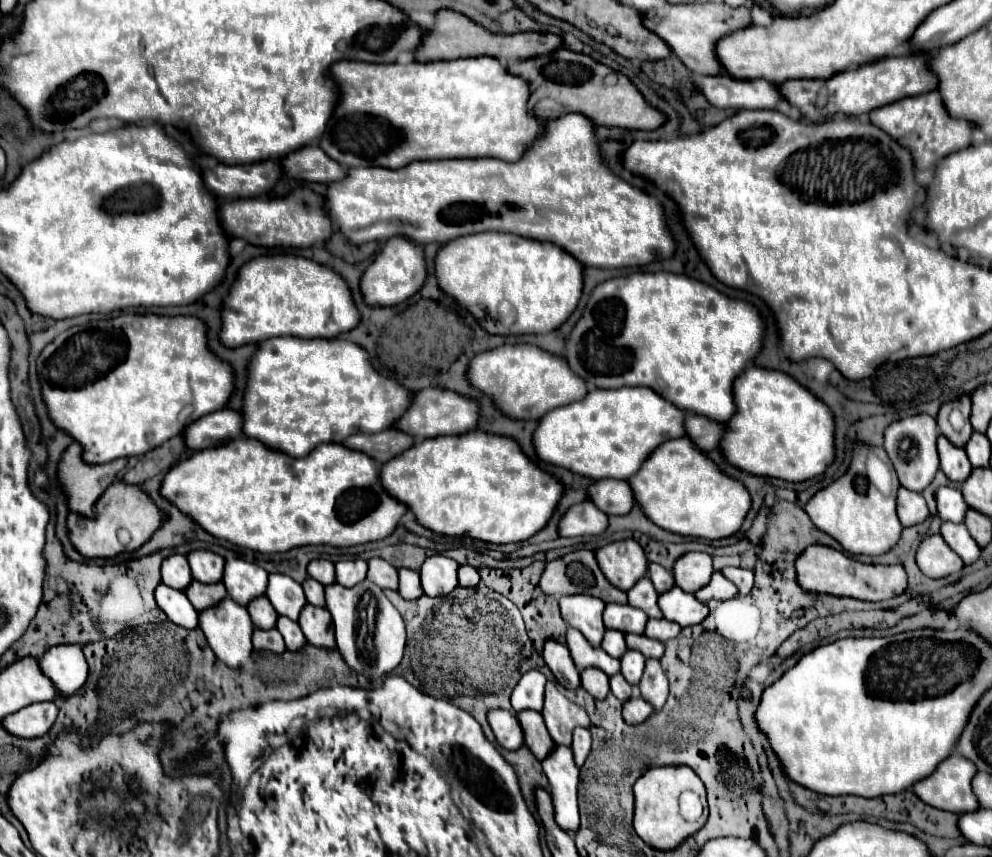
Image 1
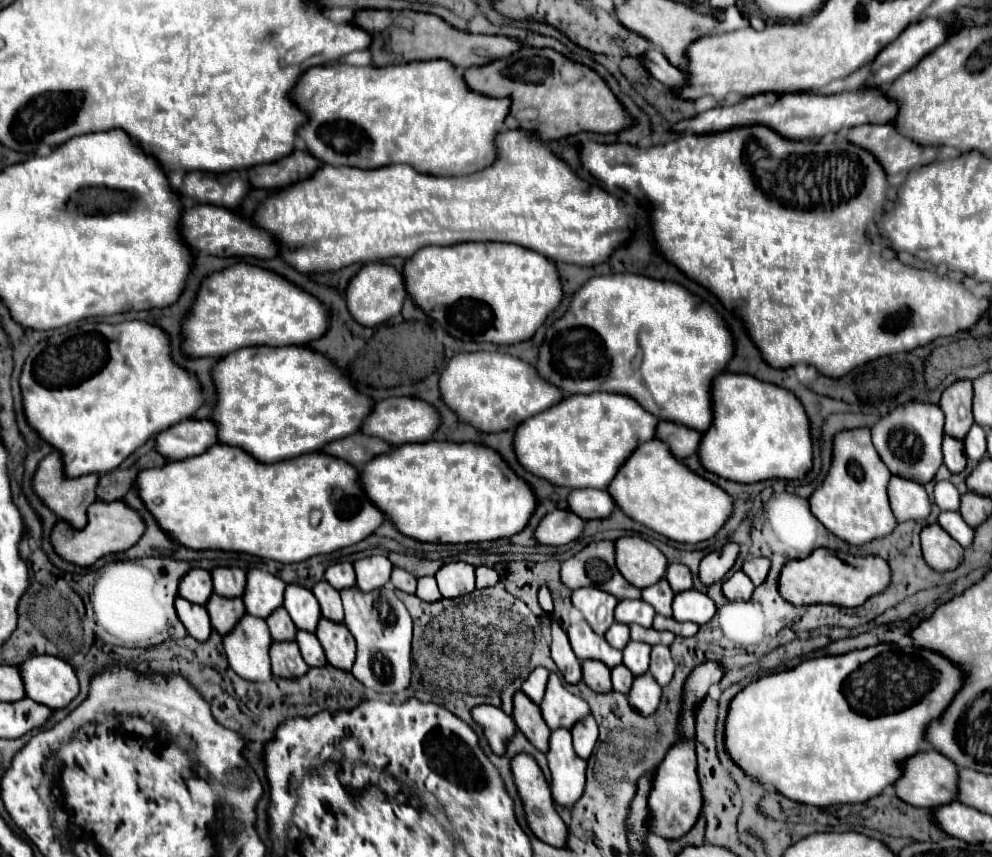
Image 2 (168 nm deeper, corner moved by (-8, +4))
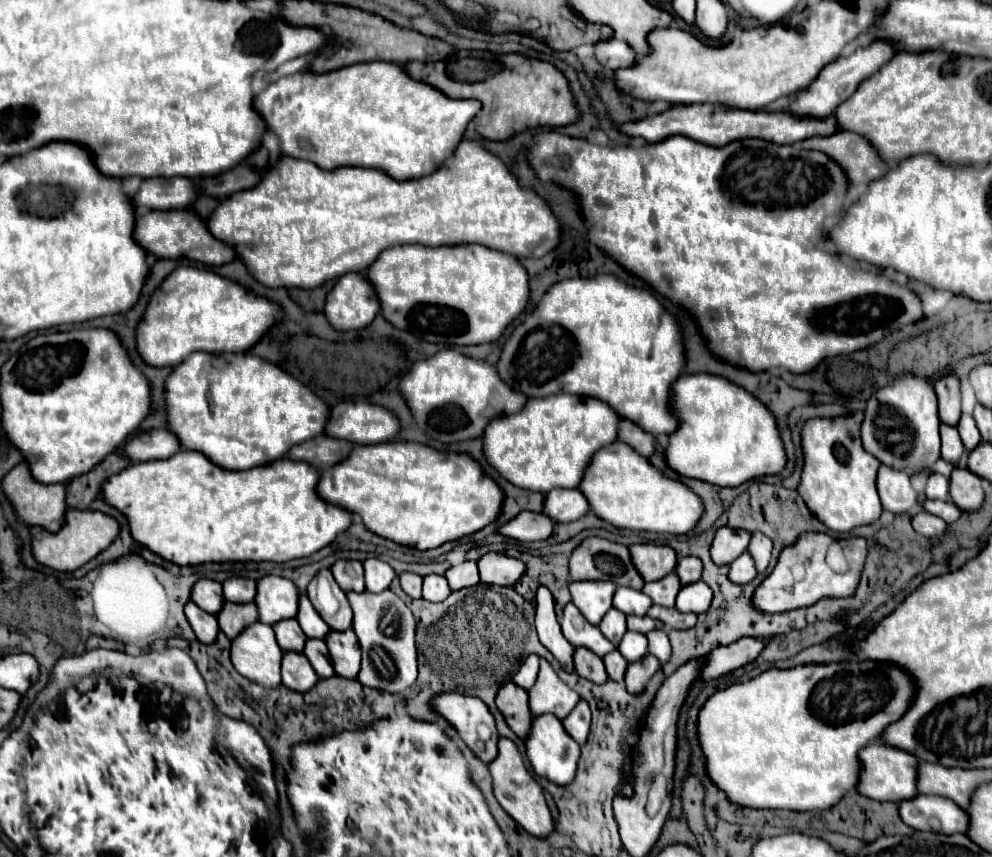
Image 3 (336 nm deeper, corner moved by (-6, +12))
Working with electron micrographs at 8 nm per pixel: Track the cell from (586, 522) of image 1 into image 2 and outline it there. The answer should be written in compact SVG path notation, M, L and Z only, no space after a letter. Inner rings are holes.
M553 510L547 514L535 530L535 538L539 544L561 546L577 540L585 530L585 520L571 514L571 510Z

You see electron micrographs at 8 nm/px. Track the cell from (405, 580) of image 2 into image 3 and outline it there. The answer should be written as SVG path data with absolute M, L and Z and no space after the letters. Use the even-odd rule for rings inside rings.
M411 572L401 574L401 588L411 598L421 598L421 582L423 582L423 578L417 574L411 574Z

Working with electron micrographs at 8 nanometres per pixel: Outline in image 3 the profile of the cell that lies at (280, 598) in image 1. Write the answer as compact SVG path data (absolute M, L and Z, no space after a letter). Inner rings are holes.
M307 596L299 598L299 614L297 614L297 622L301 624L301 630L307 634L307 638L319 638L325 640L325 634L331 630L321 616L315 612L313 604L309 602Z

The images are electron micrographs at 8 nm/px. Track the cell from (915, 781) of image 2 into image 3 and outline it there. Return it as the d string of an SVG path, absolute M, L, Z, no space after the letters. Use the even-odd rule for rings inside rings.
M879 740L859 750L859 762L863 762L863 774L859 776L857 792L863 792L865 798L877 802L901 802L917 794L917 758L909 752L883 746Z

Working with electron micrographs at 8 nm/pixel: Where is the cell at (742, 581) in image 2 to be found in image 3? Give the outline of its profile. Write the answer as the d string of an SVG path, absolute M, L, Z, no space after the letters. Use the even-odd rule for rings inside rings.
M743 552L735 562L731 562L729 570L729 580L735 584L747 584L757 576L755 570L755 560L751 560L749 552Z

